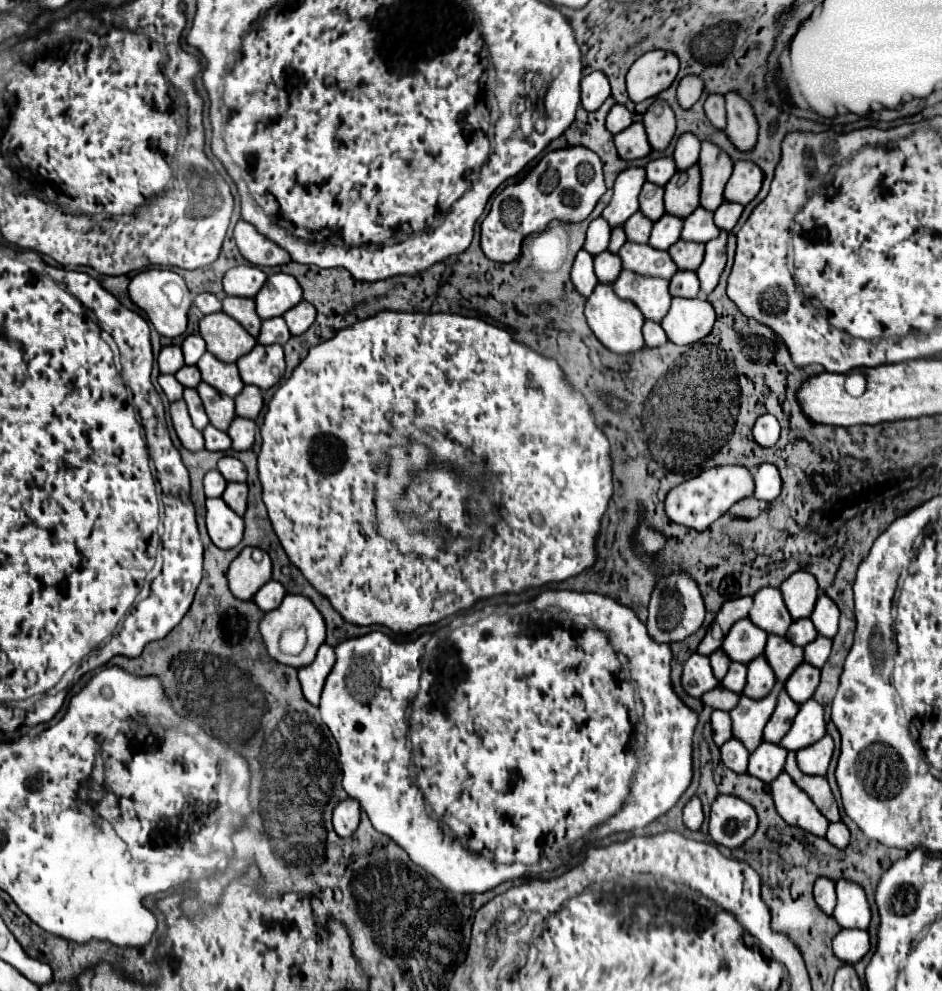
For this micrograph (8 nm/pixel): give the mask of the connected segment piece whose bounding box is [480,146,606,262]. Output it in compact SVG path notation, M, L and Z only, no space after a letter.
M574 146L574 148L550 152L538 162L538 166L526 178L506 186L492 200L492 208L482 222L482 240L480 240L482 252L486 254L486 258L490 258L494 262L514 262L520 258L522 240L528 234L542 232L552 220L560 220L560 222L582 222L582 220L586 220L604 192L606 192L606 184L604 184L604 176L602 176L602 164L600 164L600 158L592 150L586 150L582 146Z

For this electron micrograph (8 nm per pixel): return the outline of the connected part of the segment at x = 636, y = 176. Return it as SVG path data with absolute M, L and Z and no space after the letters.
M628 168L618 174L618 182L614 184L614 196L602 212L602 218L610 224L610 228L622 226L634 212L638 212L638 194L644 182L644 168Z

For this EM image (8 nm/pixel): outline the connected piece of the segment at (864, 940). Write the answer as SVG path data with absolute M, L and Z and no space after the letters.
M840 930L832 940L832 950L838 960L856 964L870 950L870 936L866 930Z

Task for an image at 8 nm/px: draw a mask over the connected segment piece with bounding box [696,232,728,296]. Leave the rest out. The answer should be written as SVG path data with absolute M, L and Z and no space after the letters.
M720 232L720 238L710 240L706 244L706 256L702 266L696 270L698 280L700 280L700 292L704 296L708 296L716 286L718 286L718 278L726 266L726 232Z

